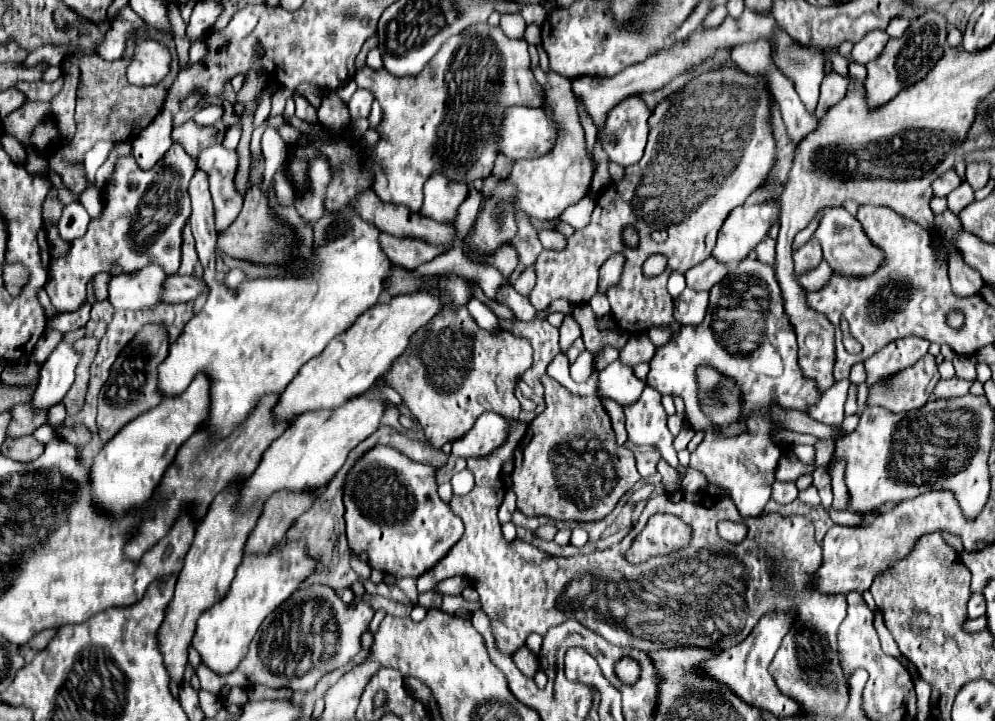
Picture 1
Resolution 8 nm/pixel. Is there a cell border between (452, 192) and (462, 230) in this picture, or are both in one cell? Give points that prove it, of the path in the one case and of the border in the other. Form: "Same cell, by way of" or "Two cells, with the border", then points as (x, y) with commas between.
Two cells, with the border (452, 226), (458, 215), (458, 209), (462, 206), (462, 203), (466, 200), (466, 197), (468, 196), (470, 187)

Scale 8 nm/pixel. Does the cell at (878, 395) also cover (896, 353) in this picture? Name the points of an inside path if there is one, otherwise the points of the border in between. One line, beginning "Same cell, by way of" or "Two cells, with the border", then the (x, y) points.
Two cells, with the border (867, 386), (885, 380), (886, 377), (895, 375), (906, 367), (911, 367), (918, 359), (928, 354)

